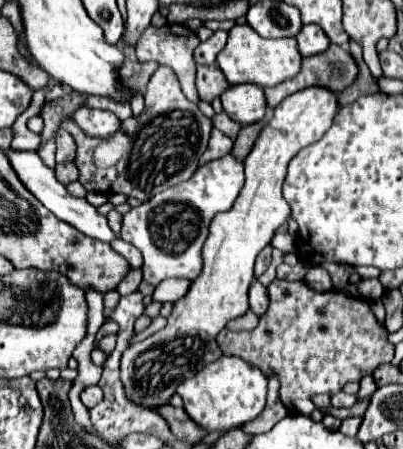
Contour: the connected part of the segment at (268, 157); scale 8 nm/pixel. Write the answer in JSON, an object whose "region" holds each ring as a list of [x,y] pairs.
{"region":[[[309,87],[299,93],[289,95],[279,107],[275,109],[273,119],[263,127],[259,139],[255,141],[251,153],[245,157],[245,185],[237,197],[237,203],[229,211],[223,211],[221,215],[213,217],[213,223],[209,227],[209,237],[203,245],[201,257],[203,257],[203,269],[201,275],[191,283],[189,291],[185,297],[173,303],[173,311],[167,319],[165,329],[157,331],[149,339],[141,343],[133,343],[123,351],[121,357],[121,383],[125,389],[125,395],[131,403],[137,403],[145,409],[157,409],[169,403],[169,399],[175,395],[175,389],[179,387],[181,381],[189,379],[193,373],[201,371],[209,361],[221,357],[221,349],[215,343],[217,333],[231,321],[249,309],[247,303],[247,291],[253,281],[253,265],[255,257],[261,253],[265,245],[271,243],[273,233],[289,219],[289,205],[281,195],[281,185],[287,175],[287,165],[289,161],[307,145],[313,145],[319,141],[325,131],[331,127],[333,117],[337,113],[337,97],[333,93],[327,93],[325,87]]]}

